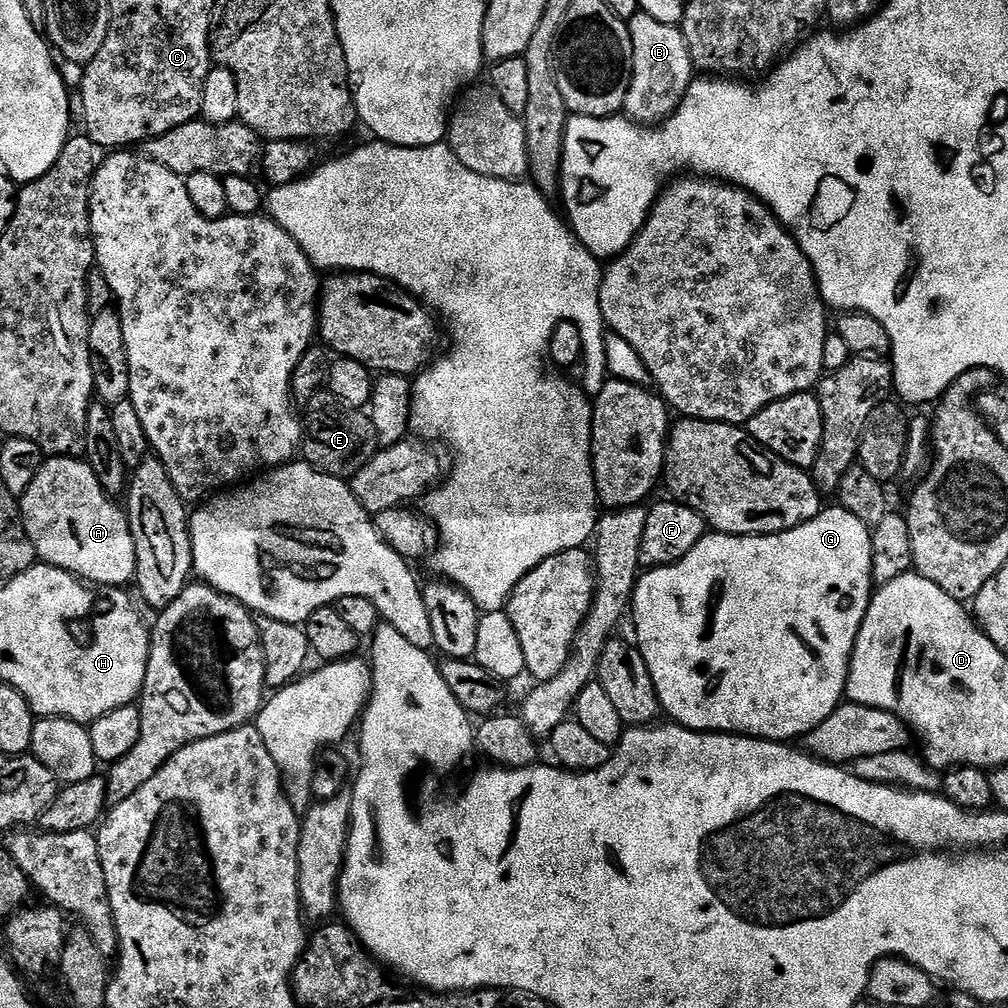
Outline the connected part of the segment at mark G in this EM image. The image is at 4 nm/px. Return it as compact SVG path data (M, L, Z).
M825 507L814 518L769 536L728 536L725 532L709 531L696 543L694 550L687 552L678 562L661 568L648 568L637 579L630 605L630 620L632 616L632 628L636 631L634 647L642 654L646 670L650 670L661 709L665 713L669 712L672 715L669 717L683 728L692 732L752 736L755 740L796 742L807 736L810 730L822 726L822 722L826 722L826 718L830 718L830 714L834 714L836 707L845 699L852 651L858 630L866 618L868 603L872 601L873 591L872 533L862 522L858 522L858 518L854 518L854 514L842 507Z

